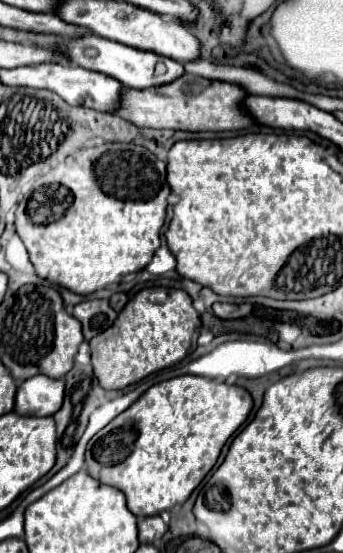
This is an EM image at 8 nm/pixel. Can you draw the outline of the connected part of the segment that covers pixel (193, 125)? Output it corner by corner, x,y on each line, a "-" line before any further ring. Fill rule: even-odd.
183,74
165,86
153,86
149,90
121,90
119,106
115,116
133,122
139,128
171,128
189,132
225,132
253,126
255,122
243,114
241,100
247,96
239,86
207,80
193,74

